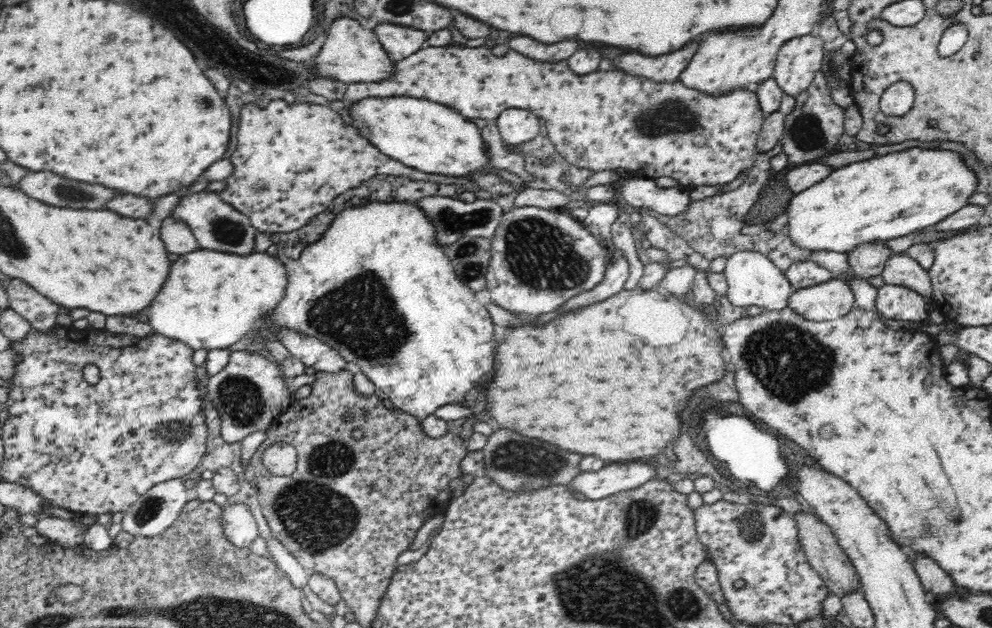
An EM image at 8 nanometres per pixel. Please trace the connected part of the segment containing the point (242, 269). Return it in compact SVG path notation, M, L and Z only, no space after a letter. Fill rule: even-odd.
M198 248L188 256L180 256L180 260L172 264L170 280L162 296L158 296L158 302L154 302L154 306L150 308L148 322L155 333L183 342L194 351L228 349L249 336L261 320L270 315L286 298L289 284L288 264L290 262L279 254L270 256L266 251L237 255Z

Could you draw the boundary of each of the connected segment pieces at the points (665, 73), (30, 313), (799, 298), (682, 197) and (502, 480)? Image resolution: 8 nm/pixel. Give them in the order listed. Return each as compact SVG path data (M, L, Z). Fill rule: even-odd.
M696 44L686 46L684 50L670 52L670 56L658 56L652 59L637 52L629 52L614 58L614 66L627 76L653 80L658 84L670 84L678 81L697 51Z
M12 279L5 289L11 309L28 320L33 330L44 334L57 325L59 304L53 303L22 279Z
M833 278L810 288L793 292L788 306L806 320L824 322L841 319L856 307L850 284Z
M620 177L613 185L632 207L654 210L672 216L686 211L691 199L689 190L679 187L661 188L654 179Z
M498 429L488 436L488 442L483 449L484 475L500 486L505 492L534 493L546 488L566 485L581 472L580 454L568 452L544 440L532 439L520 432Z

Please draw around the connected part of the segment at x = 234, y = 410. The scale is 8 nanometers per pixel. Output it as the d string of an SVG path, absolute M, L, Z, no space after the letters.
M254 350L230 353L227 365L216 374L210 375L206 382L208 382L208 396L210 396L214 409L222 420L222 435L227 442L242 441L250 432L267 430L281 414L279 412L280 405L287 397L287 390L279 365Z

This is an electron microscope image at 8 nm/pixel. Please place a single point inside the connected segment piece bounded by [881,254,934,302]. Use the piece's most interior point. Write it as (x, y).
(901, 270)

